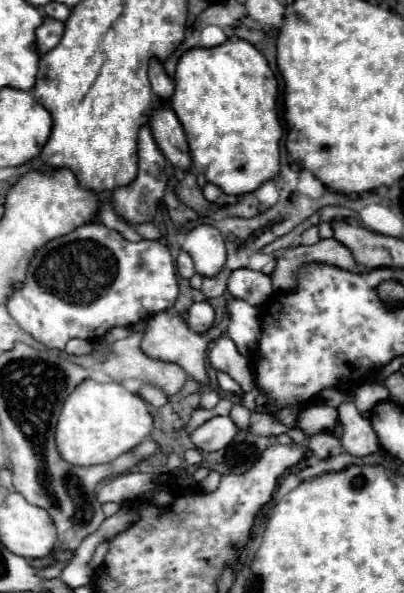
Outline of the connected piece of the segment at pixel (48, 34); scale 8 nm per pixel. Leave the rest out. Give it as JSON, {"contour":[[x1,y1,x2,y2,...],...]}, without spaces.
{"contour":[[45,16,45,22,37,28,37,50,41,56,45,56,49,50,57,46,65,30,65,24,59,20,51,20]]}

